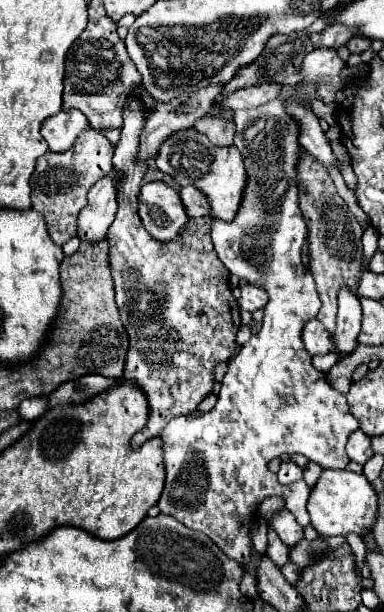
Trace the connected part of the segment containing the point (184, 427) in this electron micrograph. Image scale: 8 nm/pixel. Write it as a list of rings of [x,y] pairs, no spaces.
[[[274,99],[274,101],[268,101],[266,105],[260,105],[260,107],[254,107],[254,109],[238,109],[234,113],[234,123],[236,123],[236,137],[234,137],[234,145],[238,147],[238,151],[242,153],[244,157],[244,165],[248,165],[248,189],[244,193],[244,201],[240,205],[240,217],[236,217],[236,221],[232,221],[232,225],[224,223],[224,221],[216,221],[212,223],[212,243],[214,243],[214,249],[220,257],[220,261],[224,263],[224,267],[236,275],[238,279],[244,279],[246,283],[256,283],[256,285],[262,285],[262,289],[268,291],[268,305],[264,307],[264,321],[262,321],[262,329],[252,335],[252,339],[242,345],[240,353],[236,357],[232,357],[228,361],[228,373],[224,377],[224,383],[222,383],[222,389],[218,393],[218,401],[214,405],[212,411],[208,413],[200,413],[200,411],[192,411],[184,417],[174,417],[162,431],[162,441],[164,441],[164,465],[166,465],[166,485],[164,485],[164,491],[162,491],[162,497],[158,501],[158,507],[164,515],[172,515],[174,519],[178,519],[180,523],[184,523],[186,527],[194,529],[194,531],[200,531],[200,533],[206,533],[230,559],[238,561],[238,563],[248,563],[250,561],[250,549],[252,549],[252,541],[250,541],[250,527],[252,527],[252,513],[256,513],[256,507],[266,499],[266,497],[282,497],[285,500],[285,508],[289,510],[295,516],[297,522],[305,528],[310,525],[310,519],[307,512],[307,501],[310,493],[310,488],[306,485],[306,482],[302,479],[289,485],[282,485],[276,475],[272,475],[268,471],[268,461],[272,457],[280,457],[284,453],[300,453],[300,455],[306,456],[309,461],[316,461],[323,469],[344,469],[350,459],[344,451],[346,447],[346,441],[350,437],[350,433],[354,433],[358,429],[358,421],[352,417],[350,409],[348,409],[348,403],[346,403],[346,397],[342,393],[338,393],[336,389],[332,389],[326,381],[326,375],[322,371],[316,371],[312,367],[312,357],[310,353],[304,349],[302,345],[302,327],[306,321],[314,319],[320,311],[320,297],[316,293],[316,285],[314,285],[314,279],[312,275],[304,269],[302,265],[302,259],[300,259],[300,249],[304,245],[304,239],[308,235],[308,227],[306,227],[306,221],[300,213],[300,207],[298,207],[298,185],[296,185],[296,151],[300,149],[300,143],[298,143],[298,125],[296,121],[292,121],[292,117],[288,117],[286,109],[284,109],[284,101],[282,99]]]

